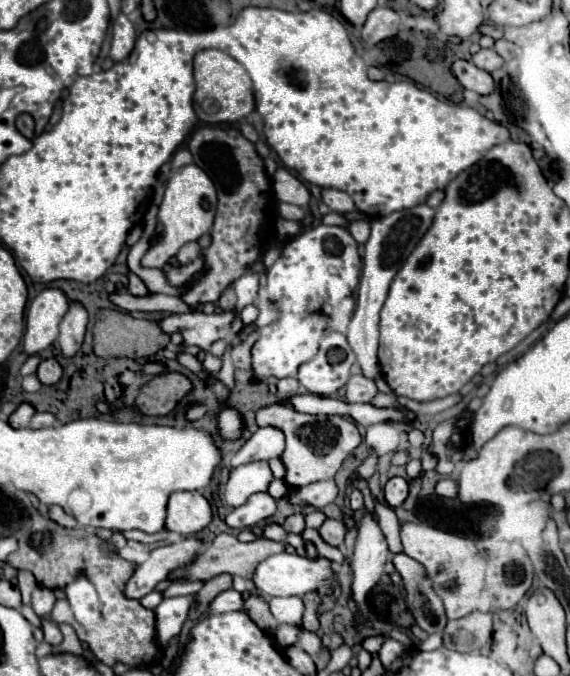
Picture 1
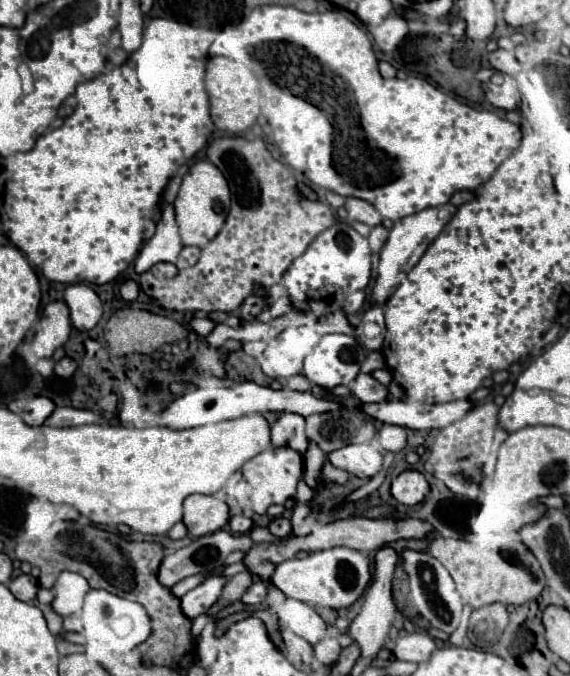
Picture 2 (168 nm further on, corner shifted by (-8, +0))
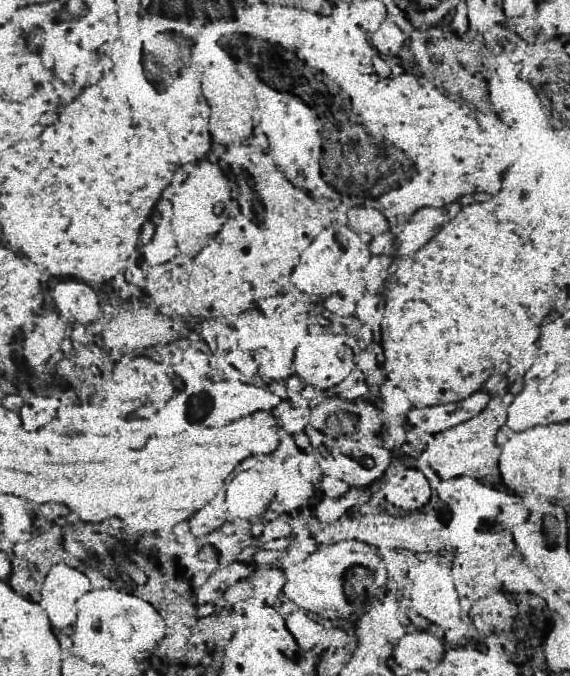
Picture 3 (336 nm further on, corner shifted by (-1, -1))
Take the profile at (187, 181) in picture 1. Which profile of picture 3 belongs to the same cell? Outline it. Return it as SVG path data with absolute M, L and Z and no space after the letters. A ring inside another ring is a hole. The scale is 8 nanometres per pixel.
M199 160L191 166L189 176L175 188L173 196L173 214L171 214L171 228L177 240L179 256L193 258L201 252L211 238L221 230L221 226L229 218L229 184L219 168L219 164L209 160Z

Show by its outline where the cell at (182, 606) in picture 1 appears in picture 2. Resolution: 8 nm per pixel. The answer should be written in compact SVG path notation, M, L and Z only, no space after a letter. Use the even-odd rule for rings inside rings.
M208 577L204 583L200 583L196 589L188 591L184 597L180 597L180 609L188 619L196 619L198 615L206 613L218 599L226 579L224 577Z

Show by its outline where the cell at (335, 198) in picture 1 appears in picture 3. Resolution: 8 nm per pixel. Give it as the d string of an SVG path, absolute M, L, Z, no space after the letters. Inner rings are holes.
M353 206L347 210L347 222L349 228L355 234L369 234L369 236L377 236L387 232L387 220L379 210L373 208L359 208Z

